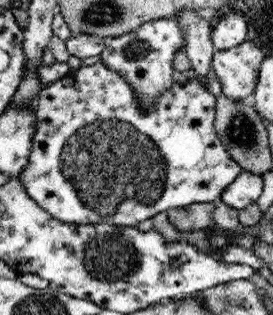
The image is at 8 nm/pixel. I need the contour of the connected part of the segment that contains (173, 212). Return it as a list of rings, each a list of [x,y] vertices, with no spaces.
[[[194,203],[182,208],[168,210],[168,220],[177,231],[190,231],[214,225],[213,216],[216,203]]]

